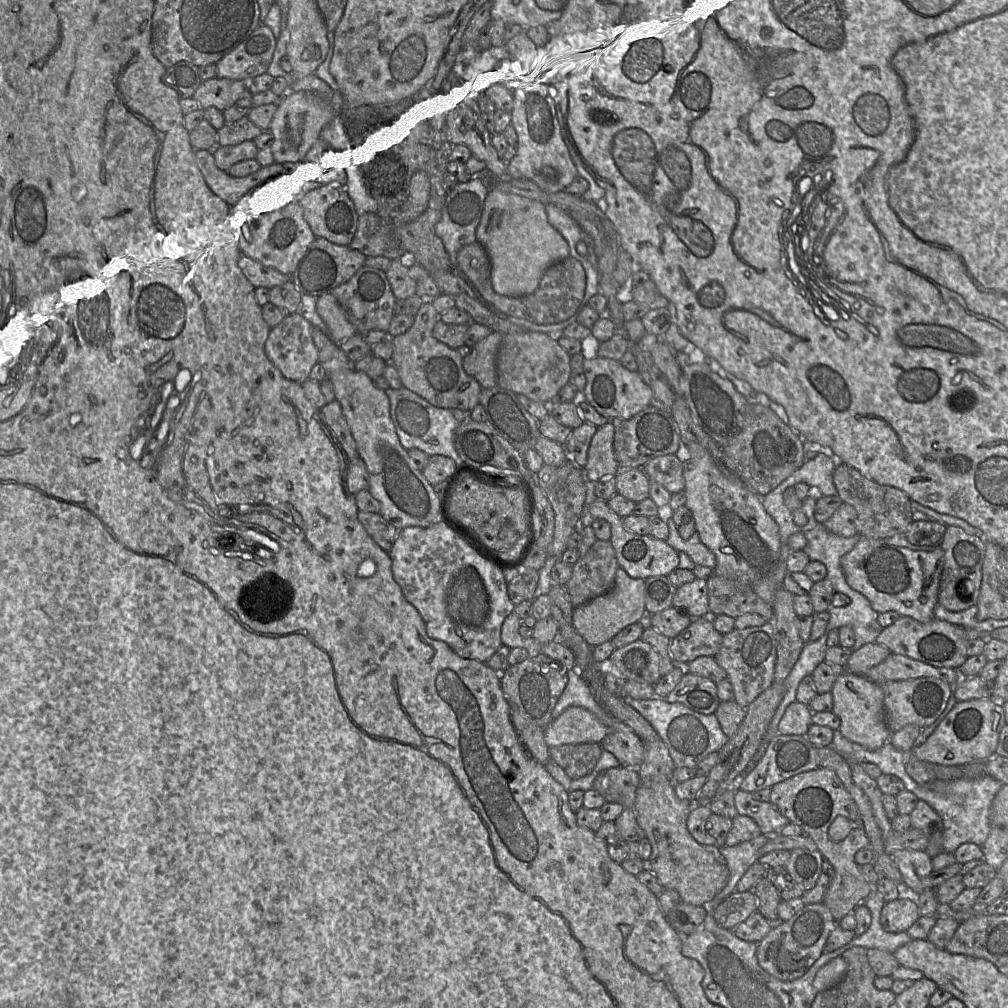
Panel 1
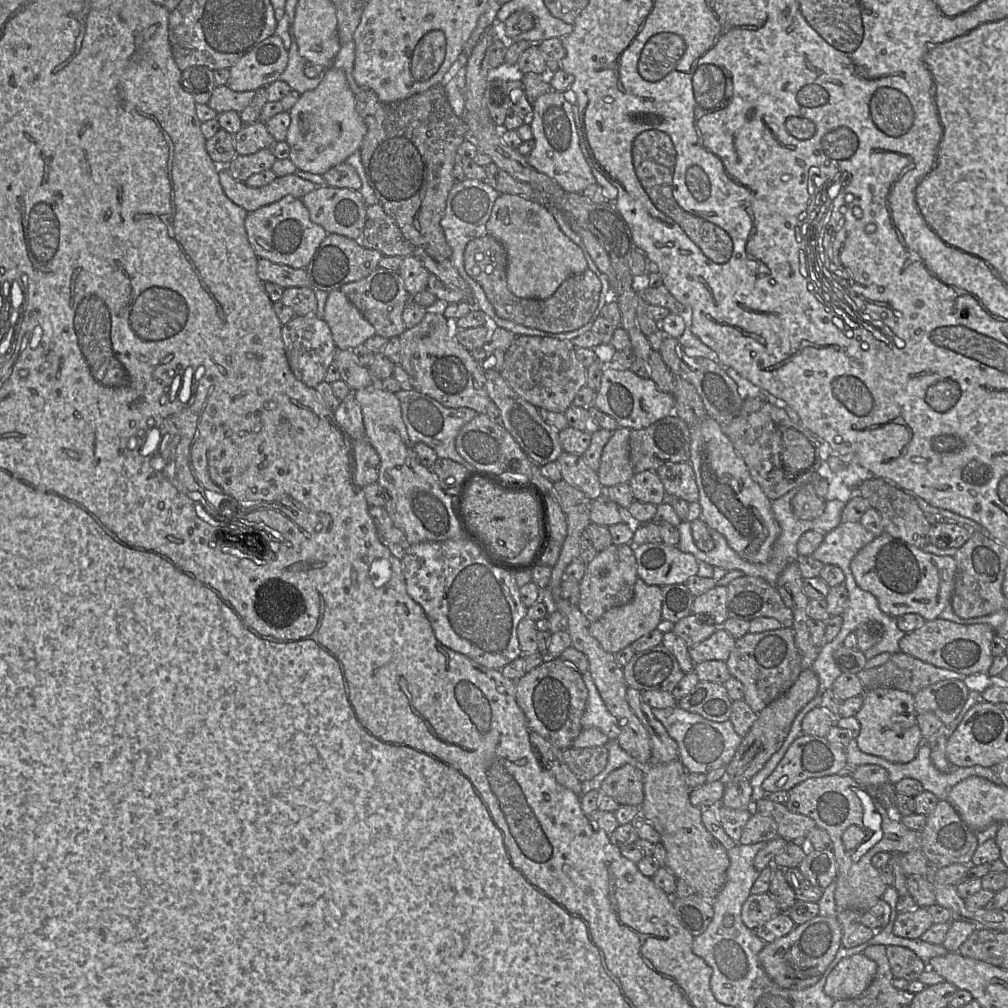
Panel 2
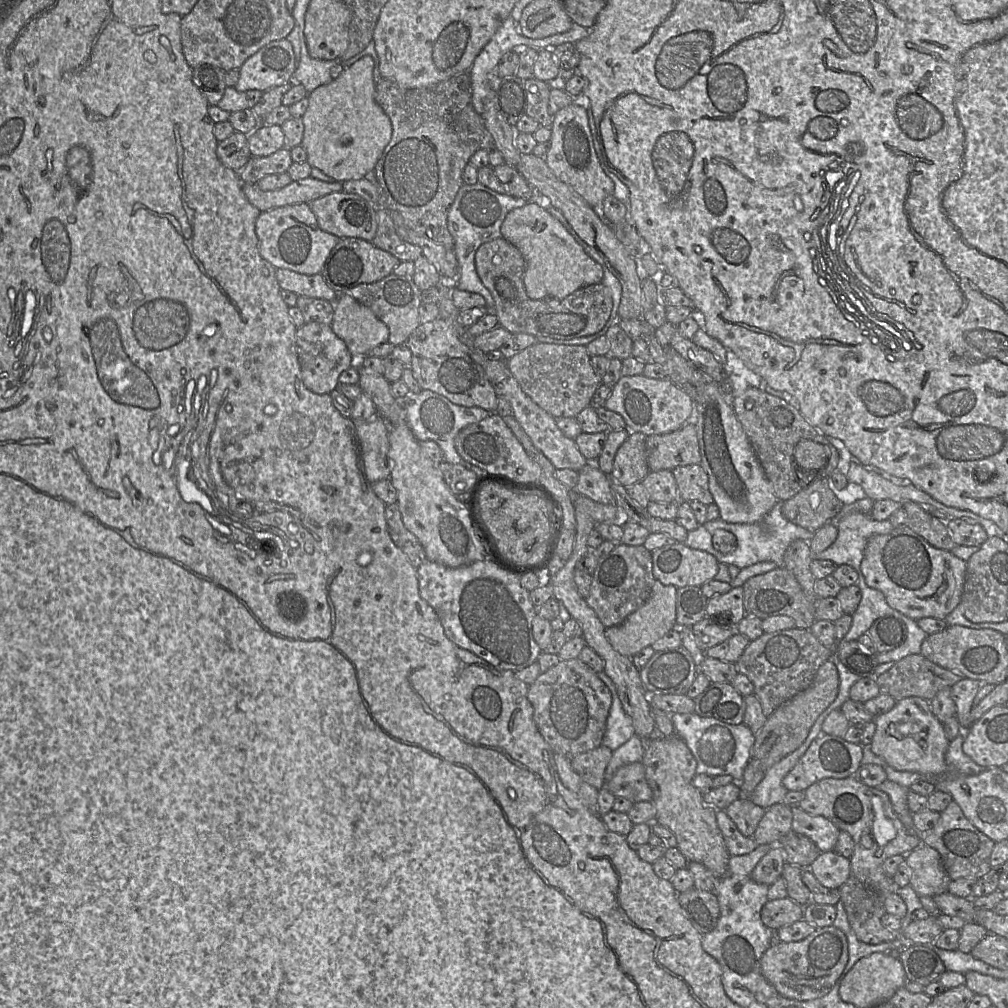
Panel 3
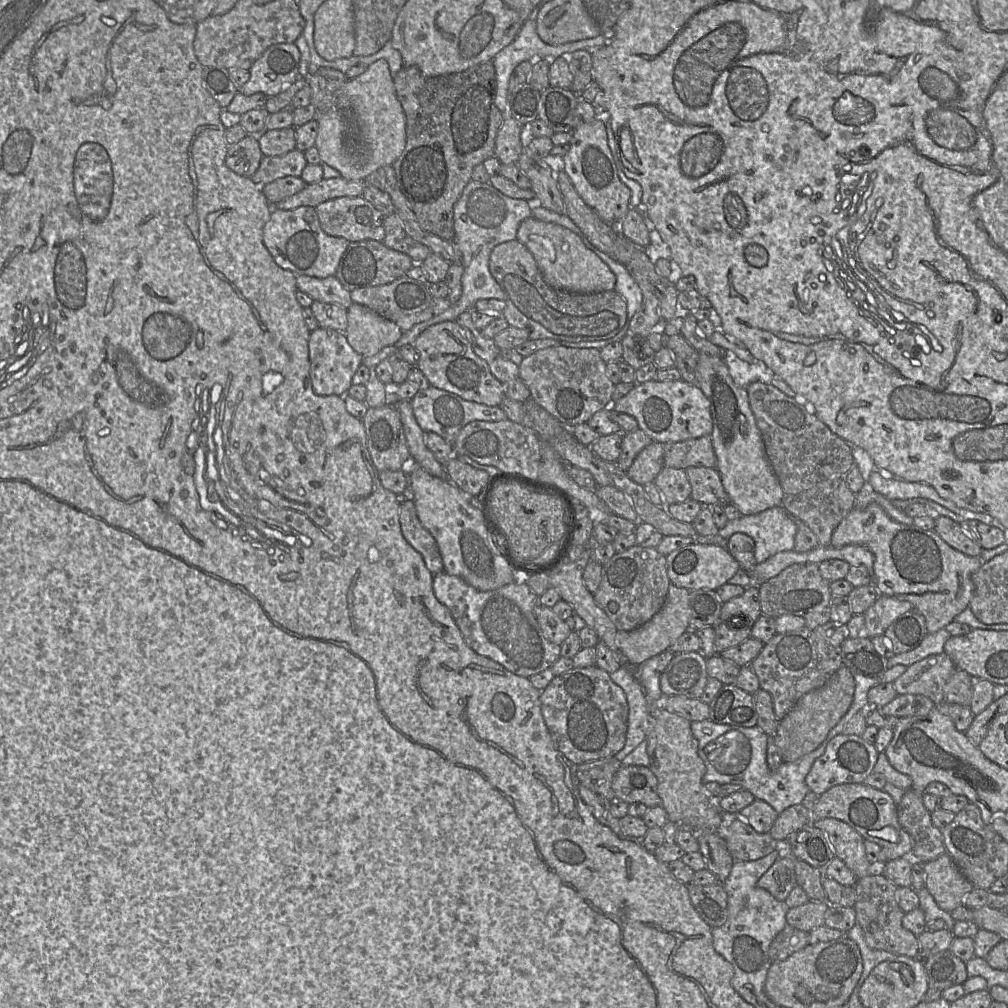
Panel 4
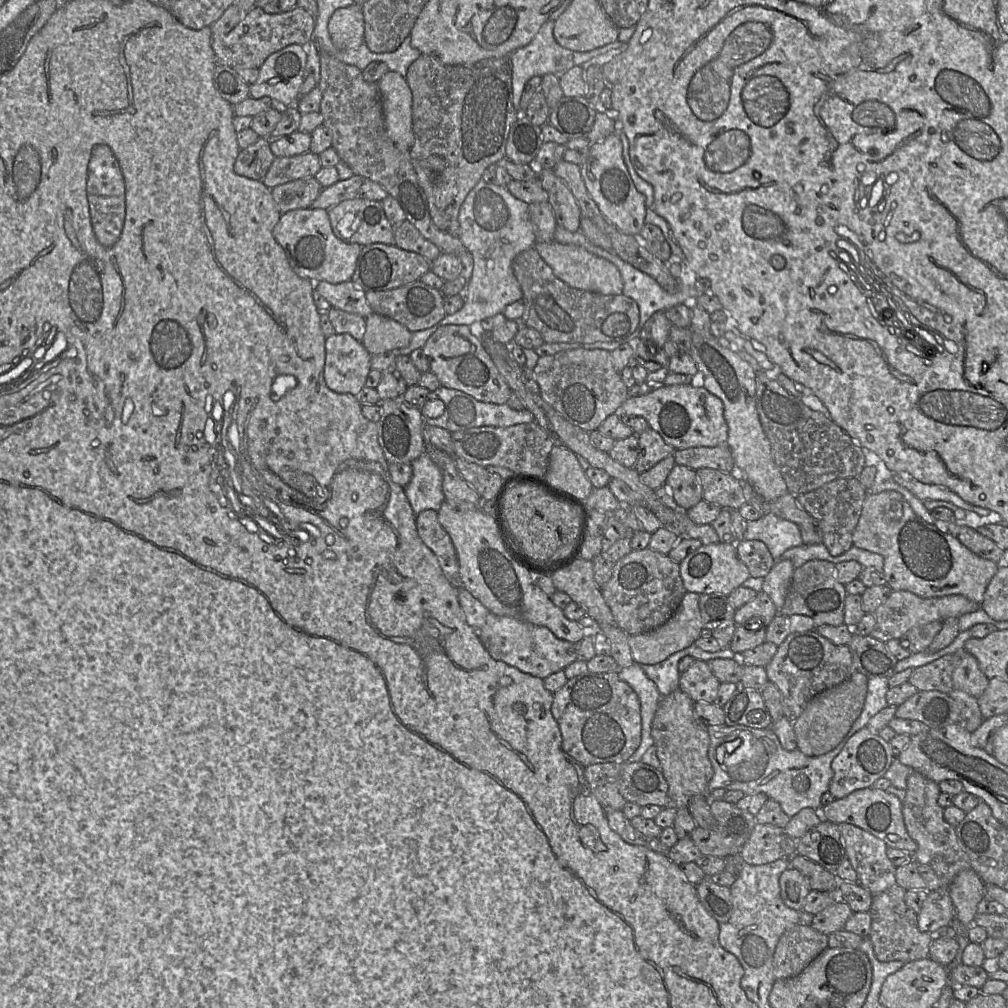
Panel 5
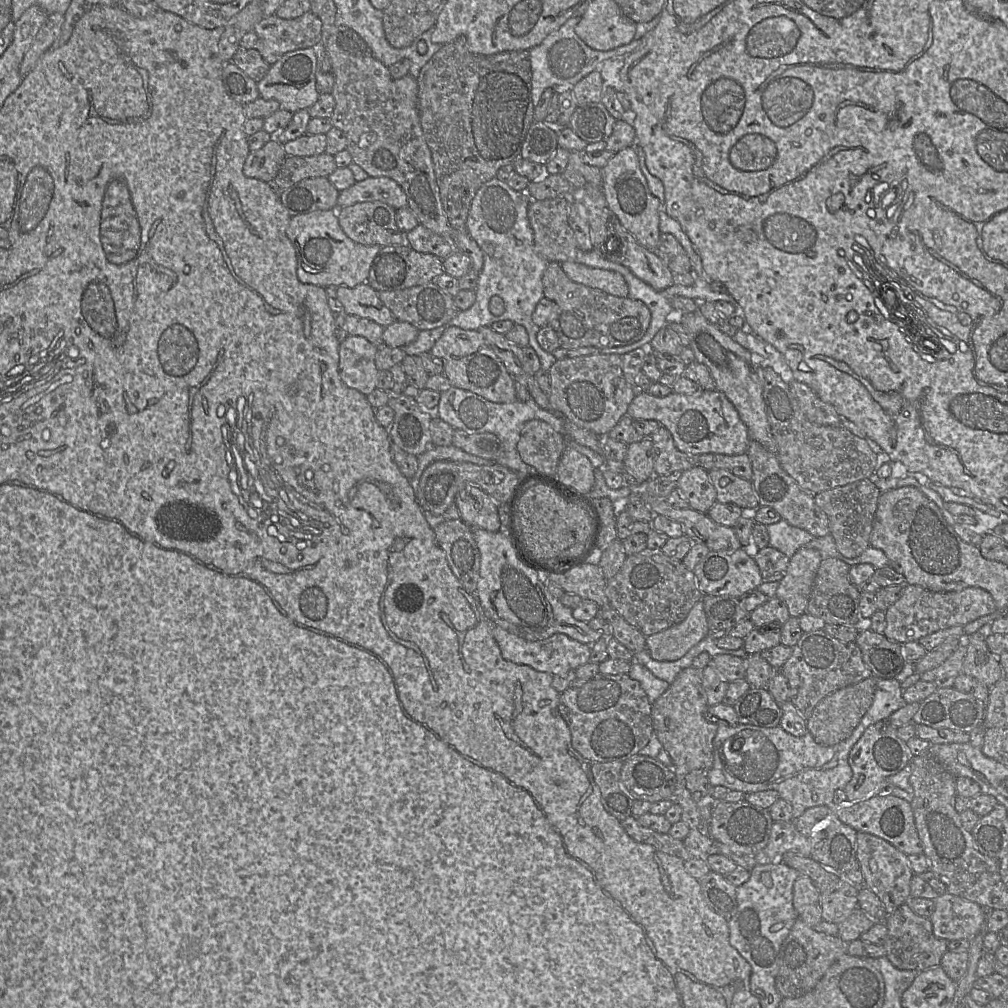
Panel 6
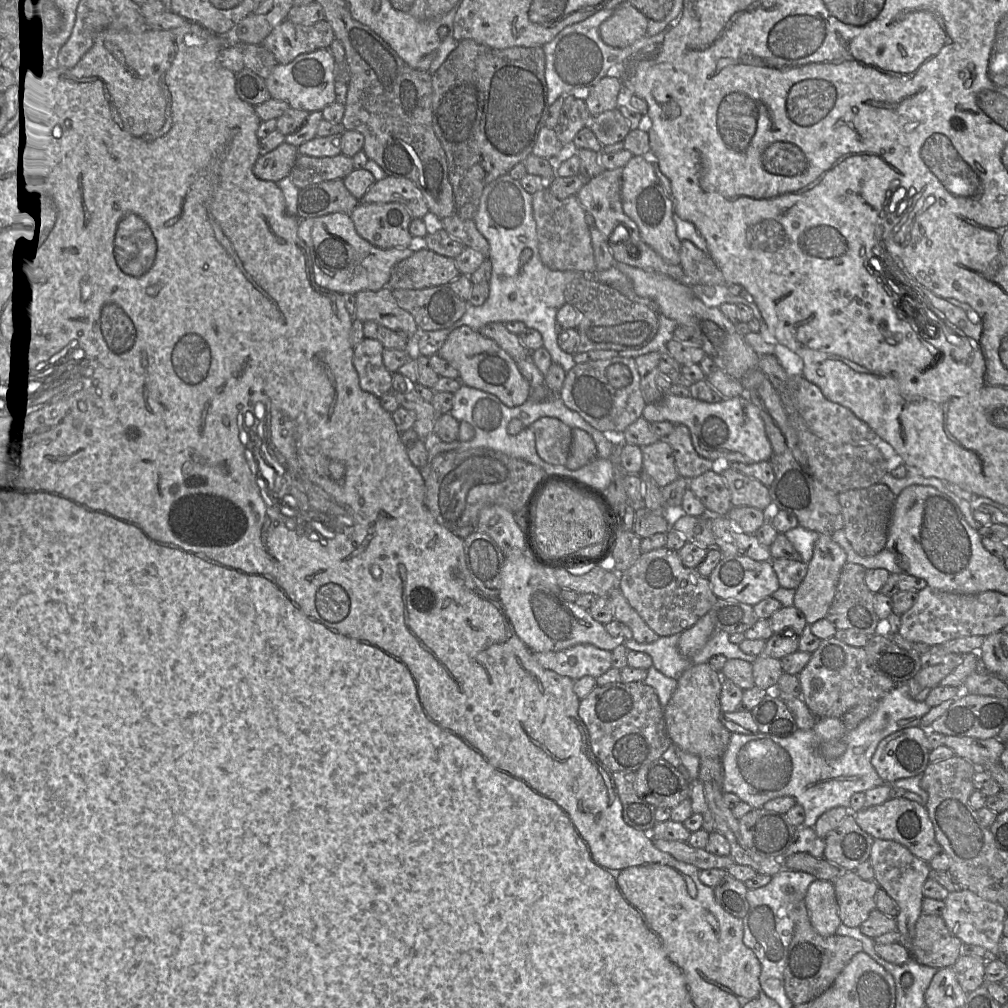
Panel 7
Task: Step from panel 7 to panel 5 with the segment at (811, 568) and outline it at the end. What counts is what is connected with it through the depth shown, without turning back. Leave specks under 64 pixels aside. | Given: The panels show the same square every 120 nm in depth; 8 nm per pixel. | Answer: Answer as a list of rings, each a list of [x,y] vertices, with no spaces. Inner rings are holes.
[[[777,559],[768,575],[763,578],[762,591],[771,598],[777,610],[784,604],[794,570],[795,566],[790,560]]]

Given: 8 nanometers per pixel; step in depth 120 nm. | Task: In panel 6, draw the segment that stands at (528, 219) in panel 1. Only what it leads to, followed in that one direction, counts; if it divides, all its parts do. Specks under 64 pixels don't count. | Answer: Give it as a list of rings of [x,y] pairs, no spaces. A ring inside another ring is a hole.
[[[570,260],[562,262],[560,265],[565,274],[574,282],[617,297],[628,297],[628,285],[618,272],[593,268]]]

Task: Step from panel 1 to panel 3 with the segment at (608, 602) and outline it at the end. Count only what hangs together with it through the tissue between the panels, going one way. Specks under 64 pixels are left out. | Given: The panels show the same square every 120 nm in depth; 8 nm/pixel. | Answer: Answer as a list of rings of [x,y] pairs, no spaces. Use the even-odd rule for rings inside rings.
[[[655,581],[649,599],[621,624],[605,629],[605,636],[611,646],[621,655],[631,658],[643,649],[650,647],[668,632],[677,627],[676,622],[677,588]]]

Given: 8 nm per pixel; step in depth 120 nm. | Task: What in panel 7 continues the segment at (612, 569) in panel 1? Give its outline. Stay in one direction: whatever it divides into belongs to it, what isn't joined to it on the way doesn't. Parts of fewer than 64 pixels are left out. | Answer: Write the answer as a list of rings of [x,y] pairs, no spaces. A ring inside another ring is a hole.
[[[666,547],[642,553],[638,560],[619,575],[619,589],[628,603],[646,624],[658,636],[680,634],[692,627],[702,616],[707,614],[719,599],[711,588],[707,578],[701,576],[695,568],[685,567],[677,551]]]

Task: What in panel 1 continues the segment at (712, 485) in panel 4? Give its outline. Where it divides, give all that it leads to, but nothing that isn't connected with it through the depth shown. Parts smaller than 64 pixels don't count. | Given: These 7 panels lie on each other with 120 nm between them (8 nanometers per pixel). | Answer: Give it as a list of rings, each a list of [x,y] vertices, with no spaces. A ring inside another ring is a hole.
[[[675,455],[653,458],[642,467],[642,470],[649,479],[653,479],[671,494],[684,491],[683,463]]]

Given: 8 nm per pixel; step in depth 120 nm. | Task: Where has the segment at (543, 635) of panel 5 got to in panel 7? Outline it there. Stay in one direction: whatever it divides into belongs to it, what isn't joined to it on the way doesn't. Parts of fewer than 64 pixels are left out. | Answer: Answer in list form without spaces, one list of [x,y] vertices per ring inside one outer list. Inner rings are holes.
[[[589,644],[561,651],[533,652],[533,655],[542,667],[573,680],[584,676],[597,678],[612,667],[611,652]]]

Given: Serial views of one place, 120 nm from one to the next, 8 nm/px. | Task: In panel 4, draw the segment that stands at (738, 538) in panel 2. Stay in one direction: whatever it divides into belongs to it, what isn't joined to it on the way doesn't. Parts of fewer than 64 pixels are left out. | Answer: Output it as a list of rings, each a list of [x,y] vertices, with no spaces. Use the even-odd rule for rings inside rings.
[[[708,354],[698,355],[696,379],[698,387],[710,403],[712,417],[710,438],[717,458],[716,469],[731,504],[742,516],[780,506],[786,495],[766,456],[746,388],[734,382],[723,358]]]

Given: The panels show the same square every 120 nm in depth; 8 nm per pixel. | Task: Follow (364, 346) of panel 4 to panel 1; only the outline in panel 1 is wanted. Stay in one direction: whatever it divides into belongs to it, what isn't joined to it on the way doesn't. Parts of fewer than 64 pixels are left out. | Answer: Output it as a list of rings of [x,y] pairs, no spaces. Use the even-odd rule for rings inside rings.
[[[331,293],[322,294],[317,298],[316,311],[327,326],[328,336],[338,346],[358,333],[357,328],[350,322],[346,312]]]

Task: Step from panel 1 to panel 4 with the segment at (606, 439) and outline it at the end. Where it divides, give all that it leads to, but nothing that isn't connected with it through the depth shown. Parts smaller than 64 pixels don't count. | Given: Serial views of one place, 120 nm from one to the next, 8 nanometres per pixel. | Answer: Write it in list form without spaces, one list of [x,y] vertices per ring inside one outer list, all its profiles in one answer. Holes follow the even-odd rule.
[[[653,441],[634,459],[627,476],[637,484],[653,483],[664,466],[664,444]]]

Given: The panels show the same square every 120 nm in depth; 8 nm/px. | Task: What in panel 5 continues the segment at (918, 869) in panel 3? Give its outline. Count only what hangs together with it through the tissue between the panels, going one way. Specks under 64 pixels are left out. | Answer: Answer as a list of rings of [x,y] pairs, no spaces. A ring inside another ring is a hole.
[[[972,869],[962,870],[945,889],[952,899],[956,919],[968,929],[978,913],[978,903],[984,898],[983,881]]]

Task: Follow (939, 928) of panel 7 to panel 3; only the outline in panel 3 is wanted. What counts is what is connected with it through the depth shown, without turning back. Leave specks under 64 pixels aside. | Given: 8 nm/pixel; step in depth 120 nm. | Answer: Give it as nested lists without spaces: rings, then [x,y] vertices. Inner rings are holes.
[[[850,878],[839,891],[849,924],[859,941],[875,945],[898,938],[900,931],[889,930],[881,923],[881,918],[887,914],[885,895],[854,878]]]

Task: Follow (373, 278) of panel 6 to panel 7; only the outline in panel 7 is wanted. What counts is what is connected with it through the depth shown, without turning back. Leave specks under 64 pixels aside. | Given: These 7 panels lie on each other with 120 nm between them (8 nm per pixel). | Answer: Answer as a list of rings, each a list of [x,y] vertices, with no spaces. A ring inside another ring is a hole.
[[[419,249],[394,265],[387,287],[416,290],[448,285],[460,275],[454,258]]]

